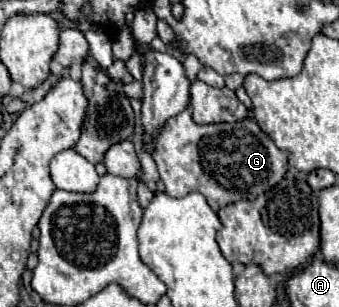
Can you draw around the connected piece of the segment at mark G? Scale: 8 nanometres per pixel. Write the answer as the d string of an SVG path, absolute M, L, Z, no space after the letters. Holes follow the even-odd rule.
M190 107L170 117L160 127L160 133L154 137L152 159L156 161L160 179L164 181L170 197L184 197L192 191L198 191L206 197L214 211L242 199L256 199L278 185L288 171L288 151L278 149L274 141L260 129L254 117L248 117L240 123L198 125L192 119ZM214 149L218 149L218 165L212 163Z

